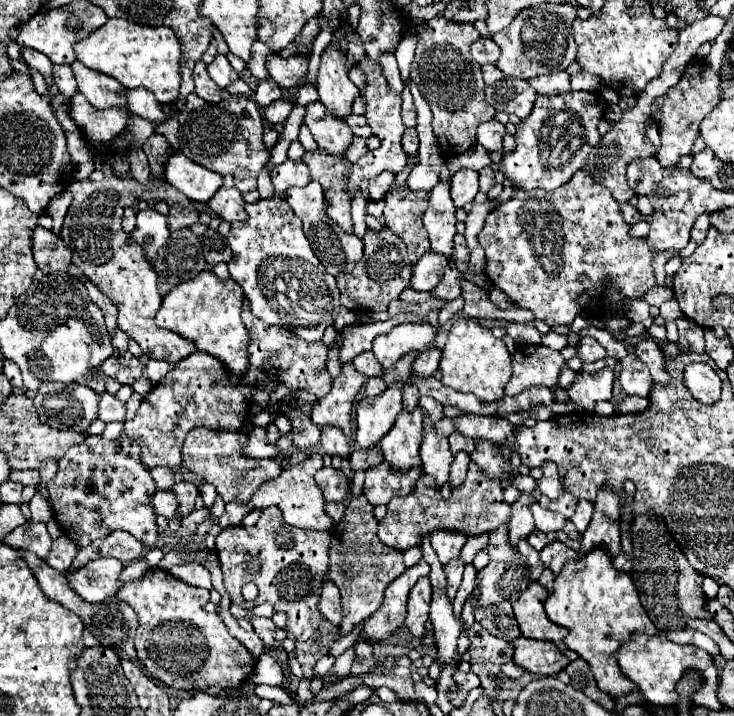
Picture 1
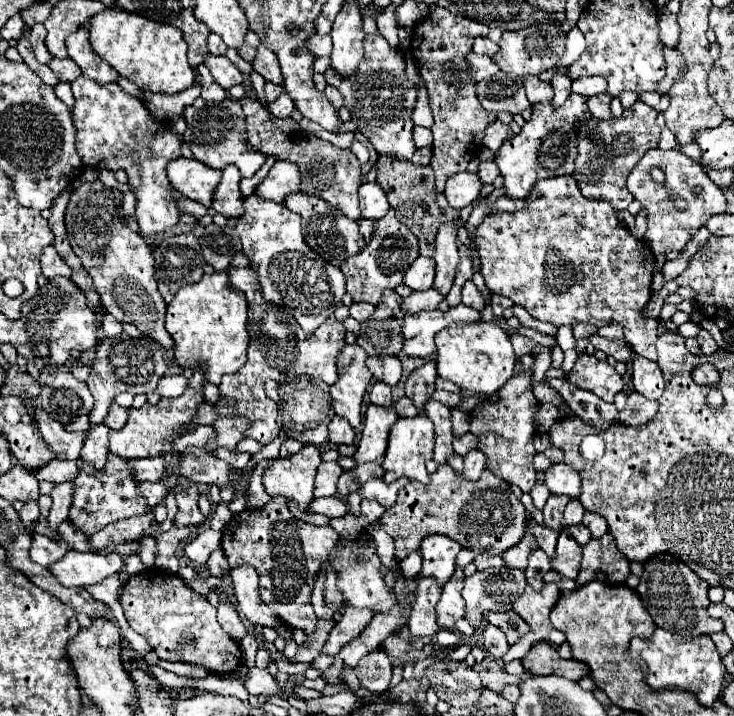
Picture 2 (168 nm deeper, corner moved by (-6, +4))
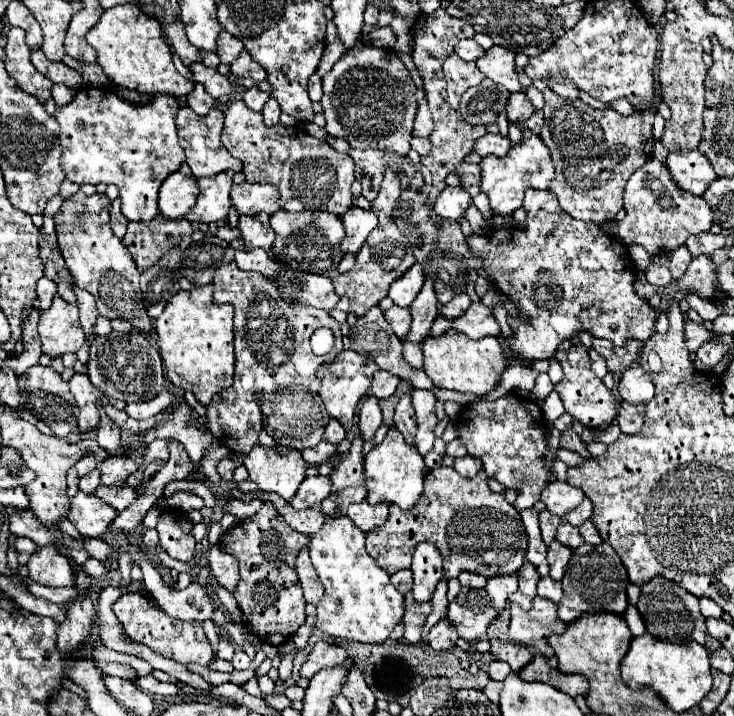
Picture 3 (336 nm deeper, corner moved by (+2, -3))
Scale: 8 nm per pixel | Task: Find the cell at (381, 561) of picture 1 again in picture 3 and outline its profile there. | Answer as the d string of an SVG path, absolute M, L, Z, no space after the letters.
M318 641L314 649L308 655L308 661L300 669L300 677L312 679L320 669L326 667L338 667L346 661L346 649L342 645L328 645L324 641Z

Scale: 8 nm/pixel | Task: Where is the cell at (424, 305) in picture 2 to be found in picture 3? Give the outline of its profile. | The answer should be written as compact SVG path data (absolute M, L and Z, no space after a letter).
M394 305L394 307L390 307L388 311L384 311L384 319L390 323L390 327L392 327L392 331L402 339L406 333L408 333L408 329L410 329L410 323L412 323L412 319L410 319L410 311L404 307L398 307L398 305Z

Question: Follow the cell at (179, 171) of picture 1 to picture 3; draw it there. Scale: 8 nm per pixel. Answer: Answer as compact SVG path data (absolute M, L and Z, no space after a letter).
M176 171L160 187L158 211L166 219L182 219L190 211L190 207L194 207L196 195L196 177L186 177L180 171Z

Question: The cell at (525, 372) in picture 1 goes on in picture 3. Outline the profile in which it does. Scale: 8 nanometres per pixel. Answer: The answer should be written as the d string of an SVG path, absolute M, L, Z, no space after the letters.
M496 399L476 401L462 407L458 421L458 439L466 445L468 455L482 459L488 477L498 479L506 489L518 489L514 507L518 511L532 509L540 499L542 489L552 481L552 471L546 467L544 453L546 443L546 421L542 409L532 399Z

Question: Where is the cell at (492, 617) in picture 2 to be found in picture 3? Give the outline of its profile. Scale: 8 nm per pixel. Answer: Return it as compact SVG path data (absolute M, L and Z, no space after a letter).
M500 639L490 641L490 653L494 655L496 661L506 661L514 673L524 669L532 661L532 651L528 647L516 645L516 643L506 643Z

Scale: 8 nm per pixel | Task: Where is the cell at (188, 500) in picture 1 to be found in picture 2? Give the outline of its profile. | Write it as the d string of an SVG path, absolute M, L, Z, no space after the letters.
M192 482L184 484L184 488L180 492L176 492L176 502L178 502L176 526L198 524L198 522L204 522L206 520L202 516L200 508L198 508L198 498L200 498L200 490Z

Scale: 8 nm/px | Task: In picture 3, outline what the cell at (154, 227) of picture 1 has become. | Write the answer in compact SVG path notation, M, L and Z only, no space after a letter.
M82 87L74 101L56 111L60 123L62 169L74 183L114 183L120 189L122 213L130 221L152 221L158 215L158 189L162 181L184 163L174 117L178 99L156 95L152 103L132 105L110 89Z

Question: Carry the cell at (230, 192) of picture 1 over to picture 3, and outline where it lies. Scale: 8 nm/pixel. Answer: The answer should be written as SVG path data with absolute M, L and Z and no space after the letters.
M222 171L214 177L198 179L198 201L184 219L198 223L218 223L226 219L230 209L230 187L234 171Z

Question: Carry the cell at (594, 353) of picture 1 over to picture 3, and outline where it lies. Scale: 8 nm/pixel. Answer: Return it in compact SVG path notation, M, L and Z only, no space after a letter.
M594 339L592 347L606 359L606 365L612 373L618 373L618 371L634 365L636 359L640 357L640 343L634 339L628 339L628 349L616 347L608 339Z

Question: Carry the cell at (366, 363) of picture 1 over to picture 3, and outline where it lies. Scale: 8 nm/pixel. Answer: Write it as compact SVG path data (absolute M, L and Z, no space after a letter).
M378 371L378 373L374 375L374 379L372 379L370 391L372 391L372 395L378 397L378 399L388 399L388 397L394 395L398 383L400 383L398 377L390 375L388 371Z

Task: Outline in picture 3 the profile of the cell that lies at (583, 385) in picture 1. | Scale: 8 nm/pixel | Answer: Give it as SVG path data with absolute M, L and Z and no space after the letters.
M582 343L572 345L568 351L556 351L554 355L558 359L558 363L562 365L564 377L558 385L554 385L554 389L558 391L564 409L568 415L572 415L576 421L580 421L586 427L592 429L606 429L616 415L616 397L612 395L612 391L608 391L602 383L602 379L598 379L592 369L590 369L590 359L588 359L588 351Z

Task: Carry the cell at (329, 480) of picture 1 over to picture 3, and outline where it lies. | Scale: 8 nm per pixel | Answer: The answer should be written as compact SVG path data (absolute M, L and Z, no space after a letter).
M316 475L316 477L306 477L302 485L298 487L294 499L290 499L290 505L294 509L308 509L318 503L322 503L330 495L330 479Z

